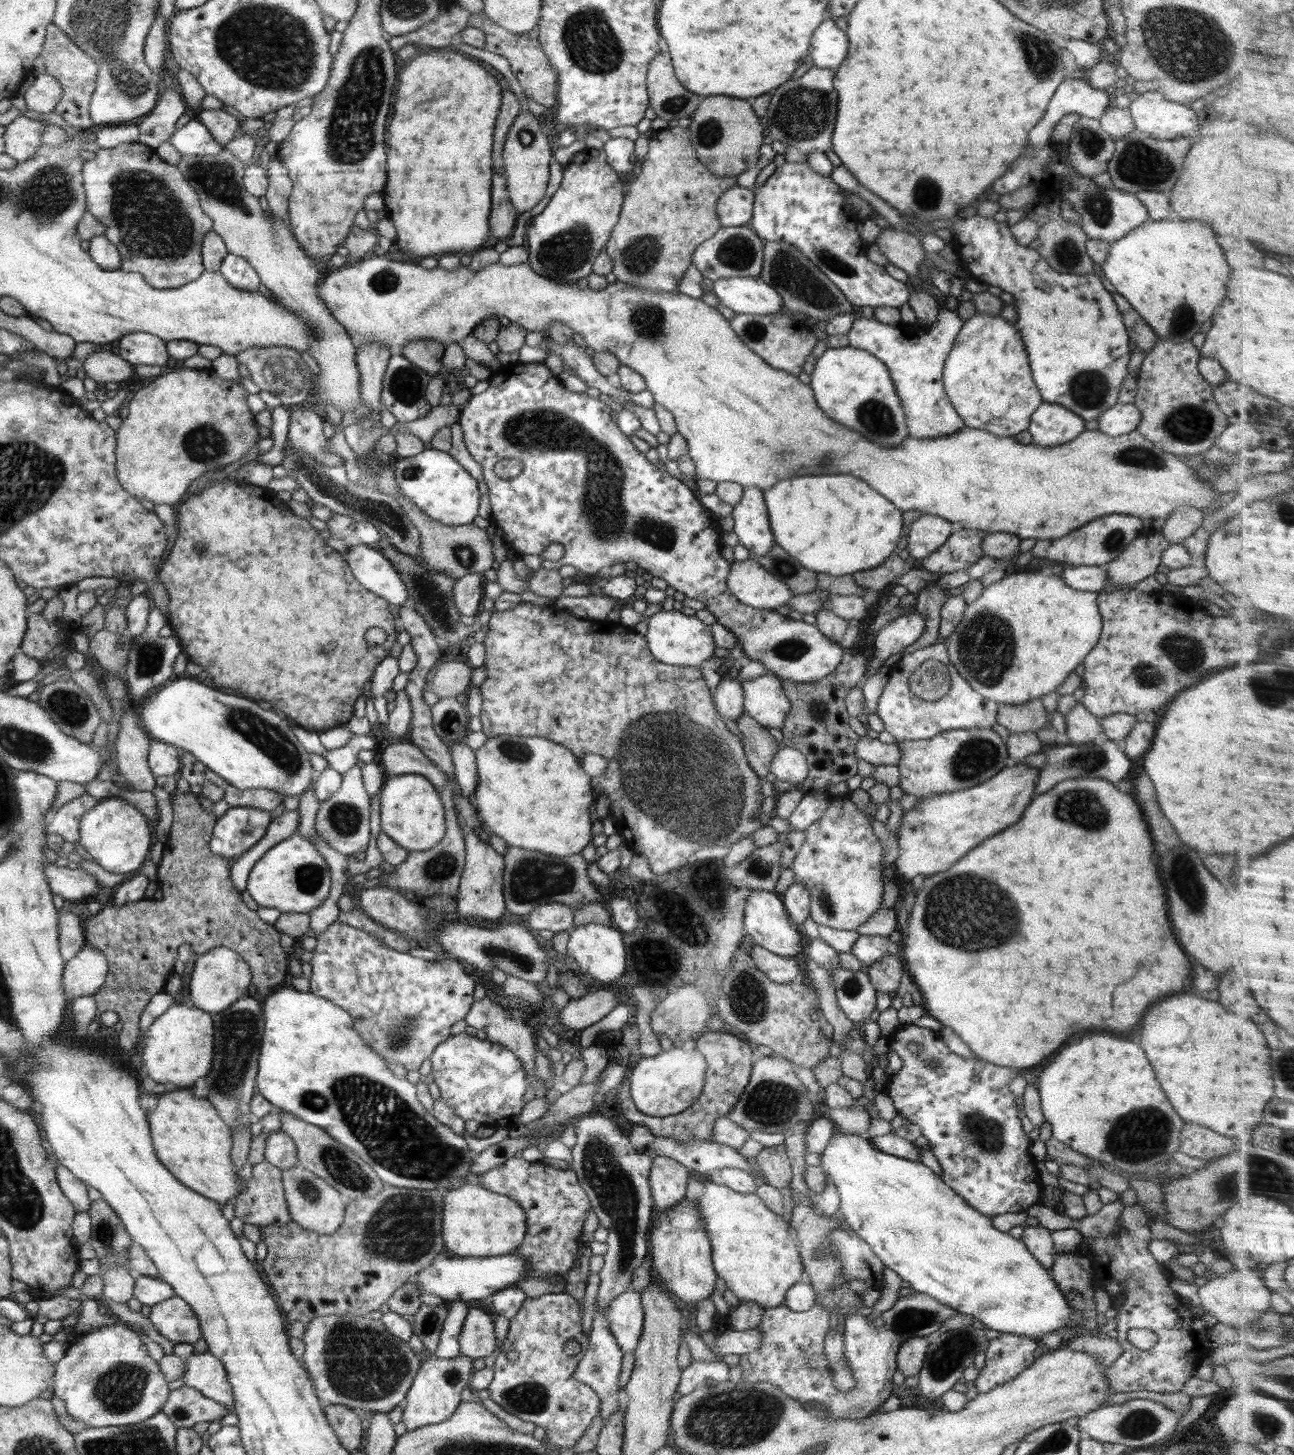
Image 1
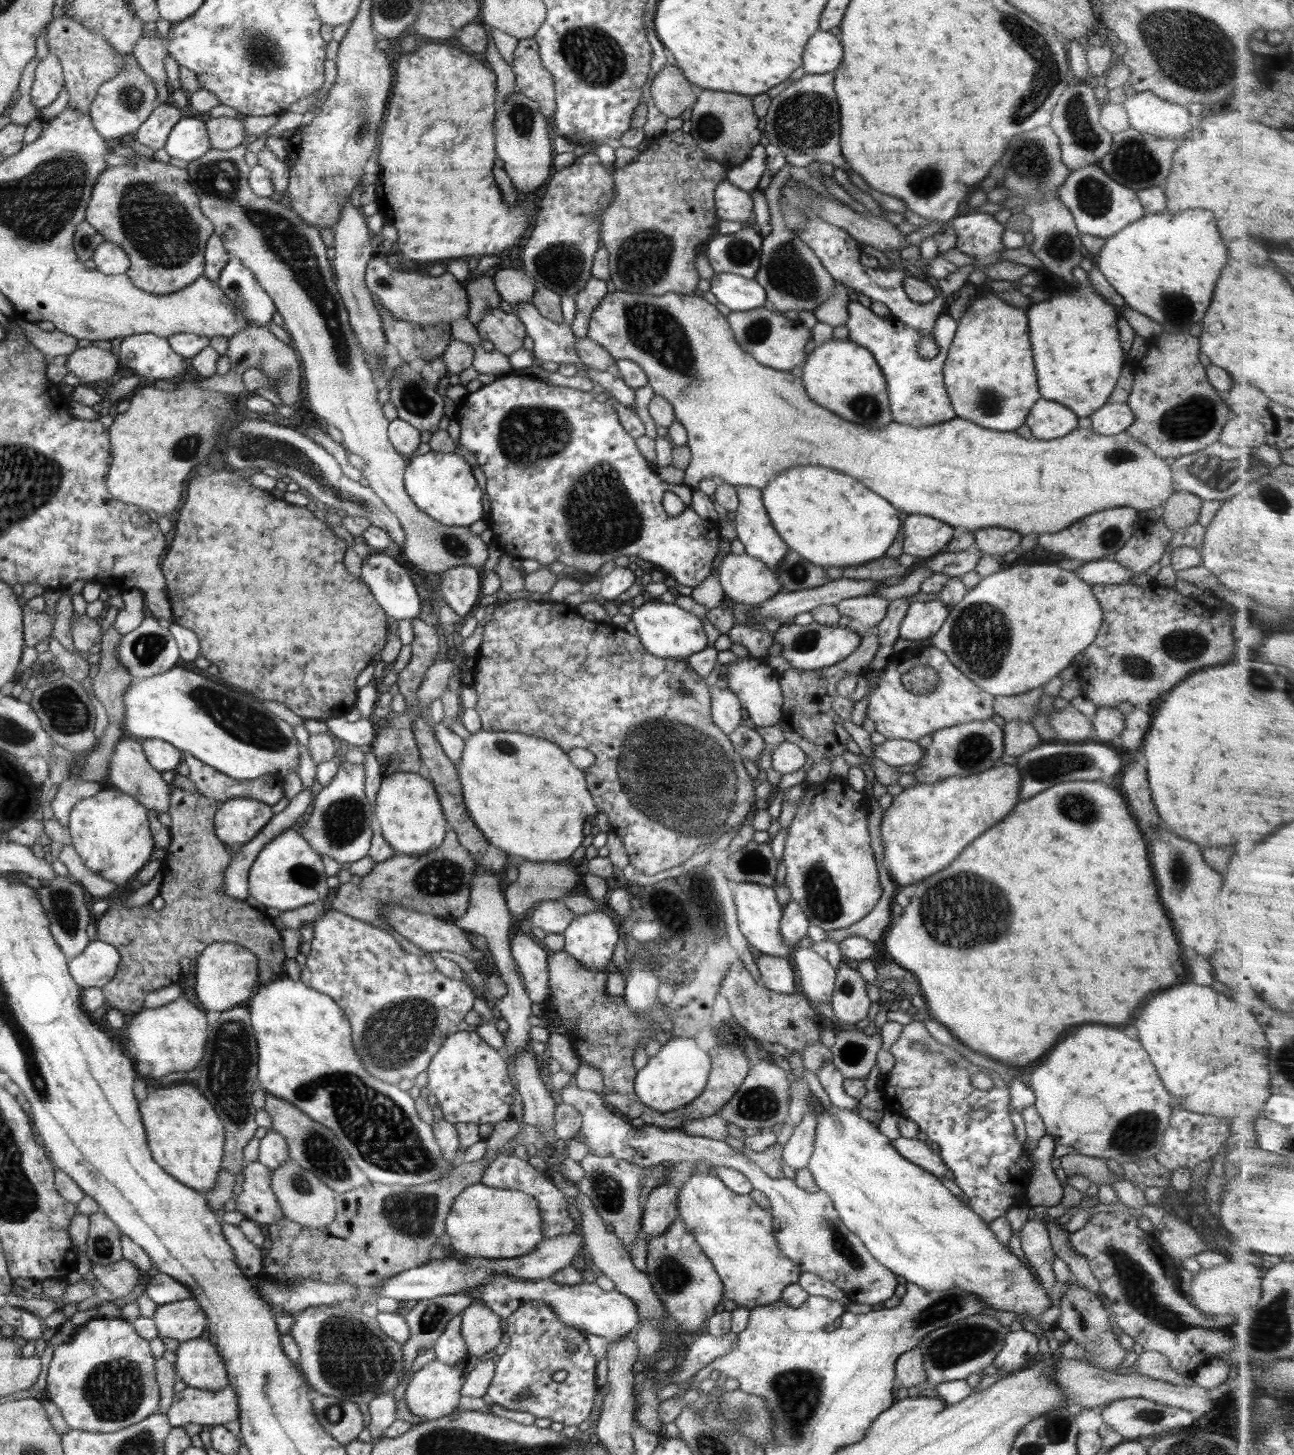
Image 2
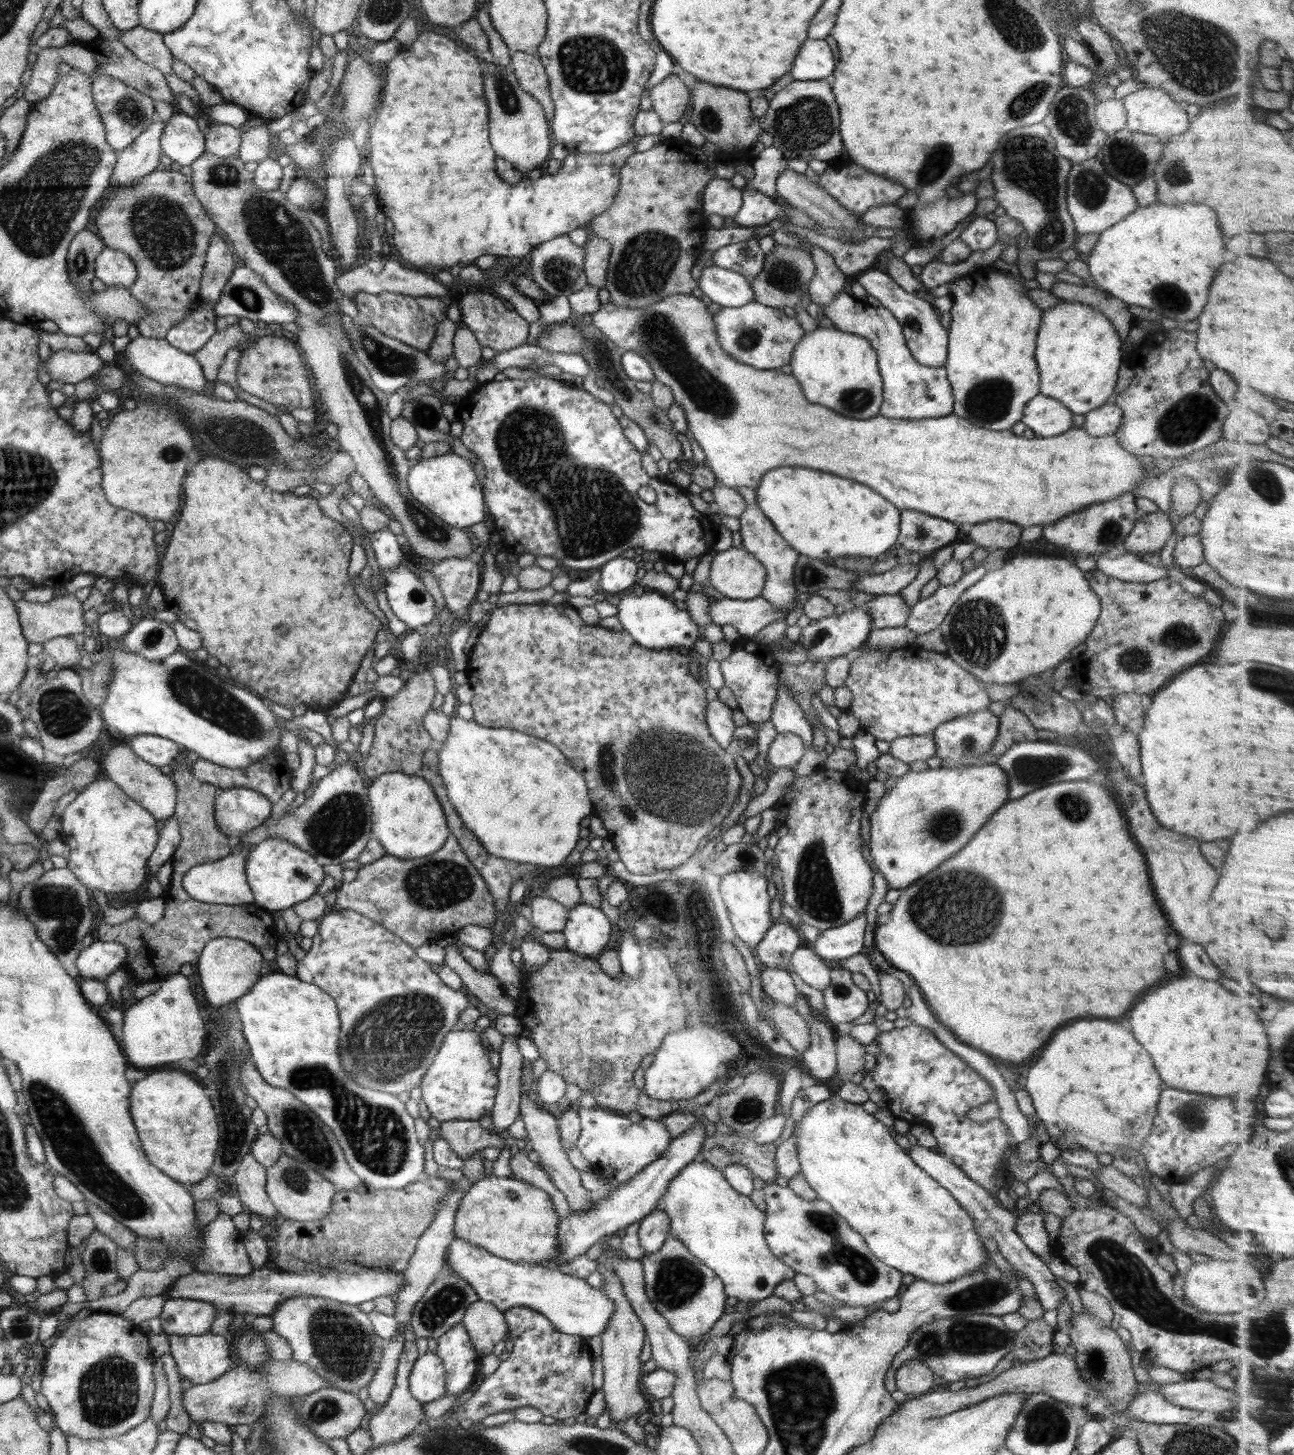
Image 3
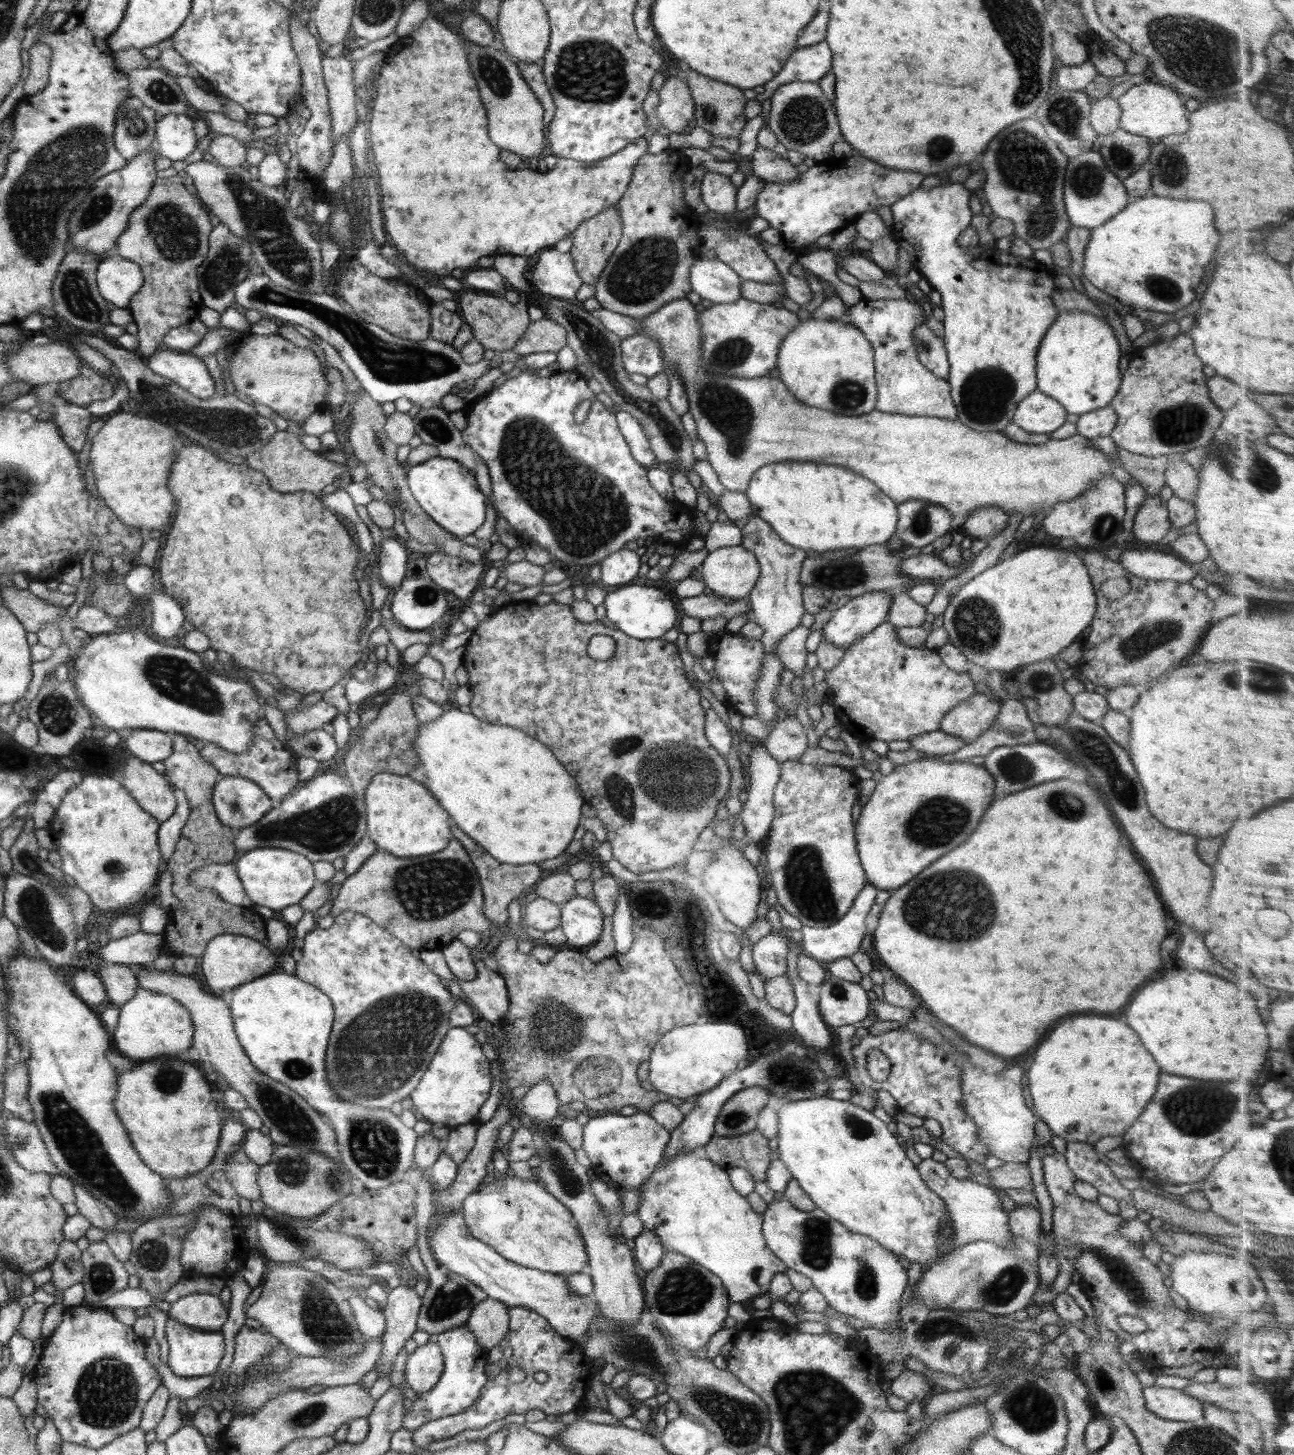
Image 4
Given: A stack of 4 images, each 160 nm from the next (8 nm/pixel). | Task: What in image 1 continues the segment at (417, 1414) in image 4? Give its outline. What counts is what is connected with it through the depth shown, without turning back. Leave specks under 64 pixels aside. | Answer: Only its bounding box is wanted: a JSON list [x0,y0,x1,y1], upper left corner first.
[433,1301,469,1359]

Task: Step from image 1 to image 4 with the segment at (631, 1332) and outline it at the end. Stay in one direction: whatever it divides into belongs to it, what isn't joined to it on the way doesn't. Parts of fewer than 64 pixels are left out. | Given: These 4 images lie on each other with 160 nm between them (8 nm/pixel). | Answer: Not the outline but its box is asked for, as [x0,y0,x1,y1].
[428,1209,598,1343]

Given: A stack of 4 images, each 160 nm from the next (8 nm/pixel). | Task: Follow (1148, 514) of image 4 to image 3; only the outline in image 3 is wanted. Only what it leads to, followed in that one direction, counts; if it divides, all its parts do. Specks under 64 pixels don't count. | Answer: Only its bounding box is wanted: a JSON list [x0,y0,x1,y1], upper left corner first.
[1123,510,1173,557]

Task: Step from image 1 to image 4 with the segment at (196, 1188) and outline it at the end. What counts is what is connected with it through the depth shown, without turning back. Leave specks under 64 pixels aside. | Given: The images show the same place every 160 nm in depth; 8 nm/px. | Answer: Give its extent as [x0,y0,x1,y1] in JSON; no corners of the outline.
[114,1058,221,1180]

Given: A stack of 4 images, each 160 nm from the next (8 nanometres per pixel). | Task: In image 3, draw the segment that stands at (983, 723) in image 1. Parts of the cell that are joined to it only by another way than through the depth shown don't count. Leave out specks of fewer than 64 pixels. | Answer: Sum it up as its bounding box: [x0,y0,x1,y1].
[845,647,991,742]

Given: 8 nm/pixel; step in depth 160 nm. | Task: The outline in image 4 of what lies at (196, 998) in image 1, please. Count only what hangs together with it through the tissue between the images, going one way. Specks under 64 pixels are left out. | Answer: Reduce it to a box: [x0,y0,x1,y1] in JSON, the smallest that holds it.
[200,933,278,997]

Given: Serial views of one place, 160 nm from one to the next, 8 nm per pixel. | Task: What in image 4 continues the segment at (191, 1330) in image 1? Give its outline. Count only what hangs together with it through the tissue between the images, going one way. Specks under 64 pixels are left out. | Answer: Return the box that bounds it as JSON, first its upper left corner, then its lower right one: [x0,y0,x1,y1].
[169,1293,229,1332]

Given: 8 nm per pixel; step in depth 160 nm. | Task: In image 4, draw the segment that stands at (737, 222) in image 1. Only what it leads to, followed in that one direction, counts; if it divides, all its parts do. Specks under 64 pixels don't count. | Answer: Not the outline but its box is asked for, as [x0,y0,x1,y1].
[701,171,737,214]

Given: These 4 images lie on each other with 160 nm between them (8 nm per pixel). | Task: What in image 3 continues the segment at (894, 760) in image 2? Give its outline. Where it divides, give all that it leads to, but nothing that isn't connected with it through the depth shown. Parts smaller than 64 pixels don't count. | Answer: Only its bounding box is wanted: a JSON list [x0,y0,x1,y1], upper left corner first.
[888,734,935,764]

